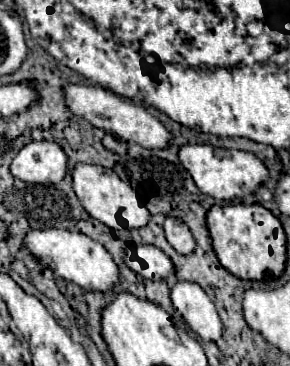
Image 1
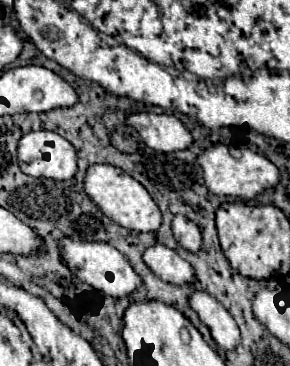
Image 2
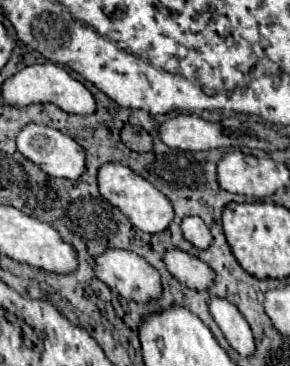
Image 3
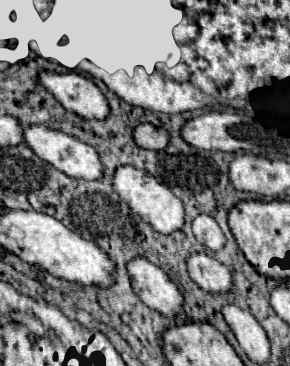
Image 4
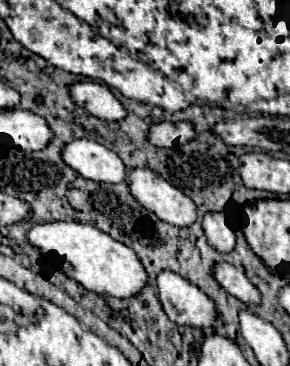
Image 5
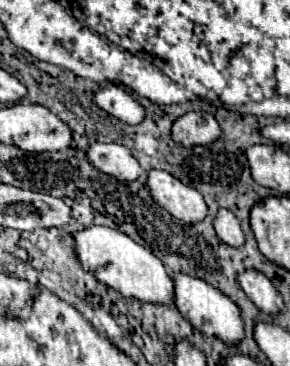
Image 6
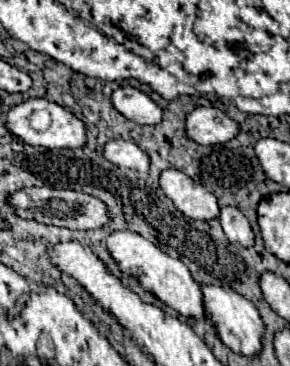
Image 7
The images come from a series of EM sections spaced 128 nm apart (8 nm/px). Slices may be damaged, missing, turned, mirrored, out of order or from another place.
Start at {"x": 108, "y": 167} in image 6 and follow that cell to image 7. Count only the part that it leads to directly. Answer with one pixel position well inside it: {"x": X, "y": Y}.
{"x": 121, "y": 153}

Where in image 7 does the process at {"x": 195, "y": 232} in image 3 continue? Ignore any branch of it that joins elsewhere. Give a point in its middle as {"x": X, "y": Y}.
{"x": 237, "y": 227}

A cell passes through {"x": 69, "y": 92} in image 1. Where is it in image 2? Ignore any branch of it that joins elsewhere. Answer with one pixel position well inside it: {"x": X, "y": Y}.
{"x": 164, "y": 134}

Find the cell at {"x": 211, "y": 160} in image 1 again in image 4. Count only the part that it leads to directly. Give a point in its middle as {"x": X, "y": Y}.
{"x": 258, "y": 175}

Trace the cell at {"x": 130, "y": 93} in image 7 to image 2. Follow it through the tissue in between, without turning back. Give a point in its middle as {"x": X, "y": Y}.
{"x": 29, "y": 89}

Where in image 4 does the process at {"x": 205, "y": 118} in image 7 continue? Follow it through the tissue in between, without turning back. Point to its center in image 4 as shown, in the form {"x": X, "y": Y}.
{"x": 150, "y": 138}

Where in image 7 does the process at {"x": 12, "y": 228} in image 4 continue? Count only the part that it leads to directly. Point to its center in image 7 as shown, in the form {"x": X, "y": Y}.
{"x": 168, "y": 279}

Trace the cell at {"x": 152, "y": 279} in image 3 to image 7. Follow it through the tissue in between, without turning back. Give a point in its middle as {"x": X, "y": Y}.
{"x": 237, "y": 320}

